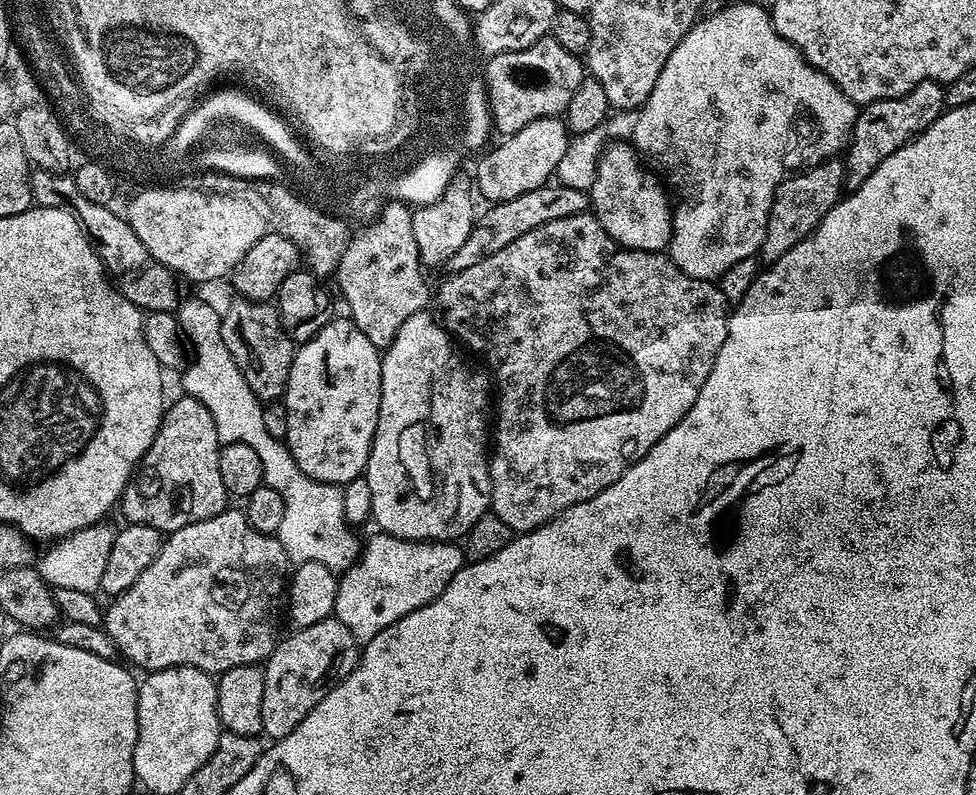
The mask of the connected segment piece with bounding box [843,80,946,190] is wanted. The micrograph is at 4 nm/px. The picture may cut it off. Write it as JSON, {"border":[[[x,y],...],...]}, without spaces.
{"border":[[[927,80],[916,84],[914,90],[910,90],[905,96],[866,104],[857,111],[852,139],[847,145],[848,156],[843,157],[844,182],[849,189],[860,188],[862,182],[866,182],[866,178],[870,178],[870,174],[874,174],[874,170],[878,170],[878,166],[882,166],[882,162],[890,158],[890,154],[916,139],[944,113],[944,89],[945,85]]]}

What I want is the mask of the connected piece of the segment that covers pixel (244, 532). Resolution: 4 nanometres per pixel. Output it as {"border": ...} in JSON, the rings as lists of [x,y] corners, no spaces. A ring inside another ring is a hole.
{"border":[[[225,510],[214,518],[182,526],[182,530],[167,533],[158,550],[158,558],[138,574],[138,582],[115,597],[114,639],[119,655],[124,655],[125,661],[133,660],[145,673],[190,666],[219,674],[234,666],[267,661],[278,643],[276,631],[280,628],[280,616],[282,620],[282,601],[289,576],[290,561],[279,539],[251,528],[243,511]]]}

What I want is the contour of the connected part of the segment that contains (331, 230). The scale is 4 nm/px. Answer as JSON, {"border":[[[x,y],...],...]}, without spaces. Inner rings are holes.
{"border":[[[250,180],[246,182],[246,190],[254,192],[256,206],[264,213],[269,229],[284,238],[289,238],[300,247],[305,254],[304,260],[309,271],[315,272],[321,278],[326,278],[326,275],[329,277],[335,273],[337,263],[341,260],[341,254],[344,253],[345,246],[350,239],[349,223],[343,217],[330,213],[307,199],[302,200],[285,183],[278,180]],[[264,188],[276,190],[276,194],[266,192]],[[258,190],[264,190],[264,192],[258,194]]]}

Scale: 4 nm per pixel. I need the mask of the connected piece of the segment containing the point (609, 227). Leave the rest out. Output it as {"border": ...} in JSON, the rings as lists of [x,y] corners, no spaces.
{"border":[[[609,143],[600,152],[596,163],[596,177],[590,189],[590,208],[606,234],[610,234],[621,248],[664,252],[672,237],[674,208],[661,177],[655,171],[644,172],[639,159],[641,157],[631,143]]]}

